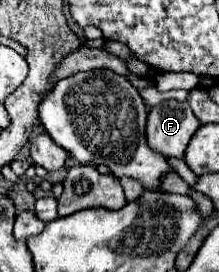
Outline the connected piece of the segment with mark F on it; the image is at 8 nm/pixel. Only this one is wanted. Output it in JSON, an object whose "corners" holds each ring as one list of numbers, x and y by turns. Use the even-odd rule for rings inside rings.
{"corners":[[165,100,149,110,147,142,167,158,183,158,185,148,199,126,201,122,187,102]]}

